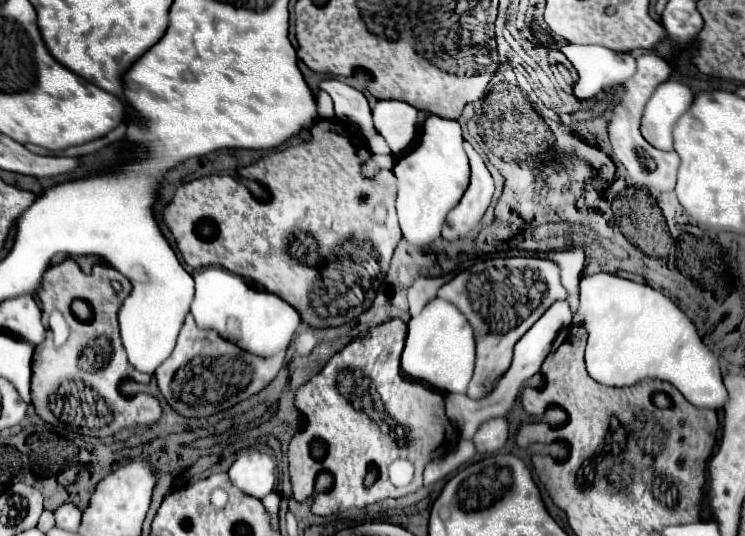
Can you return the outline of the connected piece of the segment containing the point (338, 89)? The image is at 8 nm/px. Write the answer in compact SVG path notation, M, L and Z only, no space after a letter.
M334 78L322 80L320 90L326 90L332 96L338 118L346 118L352 124L356 124L360 128L360 132L364 134L364 138L372 138L376 134L368 100L360 90L344 84L344 82L338 82Z

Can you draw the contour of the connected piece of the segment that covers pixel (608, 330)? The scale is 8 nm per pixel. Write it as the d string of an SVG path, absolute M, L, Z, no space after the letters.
M606 272L584 276L580 280L580 306L574 320L588 330L584 360L588 374L596 382L632 386L646 378L658 378L674 384L698 408L718 410L728 400L718 358L702 342L692 320L670 298L648 284Z

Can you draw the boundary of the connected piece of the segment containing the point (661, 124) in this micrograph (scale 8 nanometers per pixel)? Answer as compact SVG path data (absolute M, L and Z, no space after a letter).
M676 80L662 82L648 100L642 116L642 136L658 150L672 150L672 128L690 108L692 90Z

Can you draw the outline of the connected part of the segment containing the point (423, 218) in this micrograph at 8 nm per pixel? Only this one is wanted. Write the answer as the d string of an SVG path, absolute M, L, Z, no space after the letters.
M428 116L424 122L420 146L394 166L392 172L398 178L398 220L402 234L410 244L426 246L434 242L440 236L446 214L460 202L462 194L466 192L470 182L470 166L462 142L462 130L456 120Z

